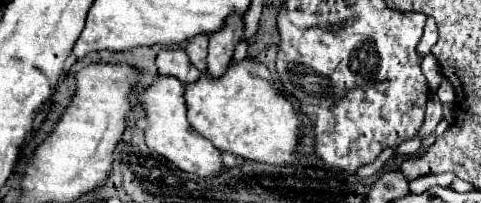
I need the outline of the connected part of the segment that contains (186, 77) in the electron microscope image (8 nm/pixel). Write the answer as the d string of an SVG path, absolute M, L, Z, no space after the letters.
M161 49L157 55L159 75L177 77L181 83L193 83L201 77L201 71L189 63L189 57L183 49Z

